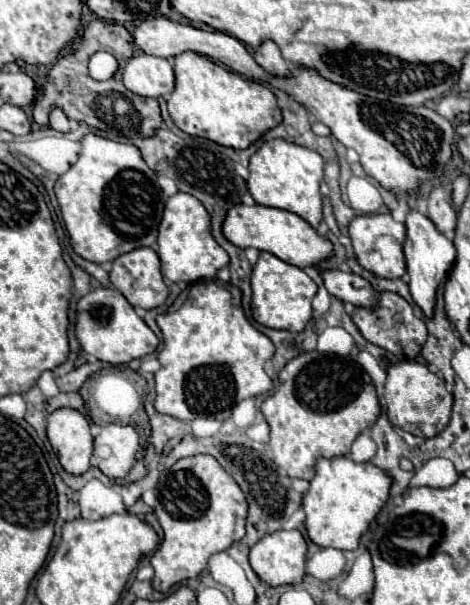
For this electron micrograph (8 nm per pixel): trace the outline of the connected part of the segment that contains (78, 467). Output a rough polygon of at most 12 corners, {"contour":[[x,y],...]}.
{"contour":[[72,408],[48,416],[48,440],[62,468],[90,468],[92,436]]}

